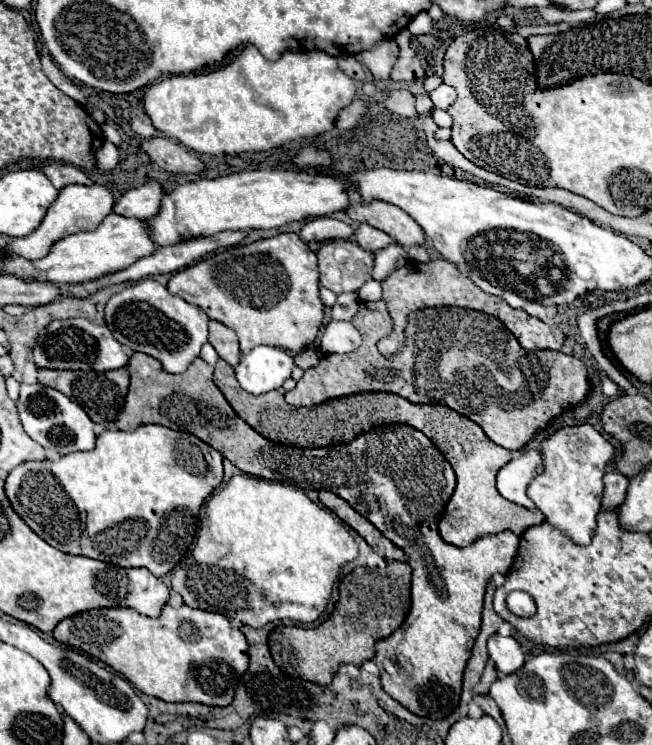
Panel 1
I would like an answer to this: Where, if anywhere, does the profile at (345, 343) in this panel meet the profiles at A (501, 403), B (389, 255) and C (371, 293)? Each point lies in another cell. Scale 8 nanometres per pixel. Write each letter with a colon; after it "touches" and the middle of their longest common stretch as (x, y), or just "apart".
A: touches (354, 349)
B: apart
C: apart

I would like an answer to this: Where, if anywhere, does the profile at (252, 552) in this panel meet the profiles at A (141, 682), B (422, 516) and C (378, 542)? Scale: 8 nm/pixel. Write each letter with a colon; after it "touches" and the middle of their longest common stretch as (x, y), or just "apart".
A: touches (207, 611)
B: touches (274, 480)
C: touches (339, 520)

